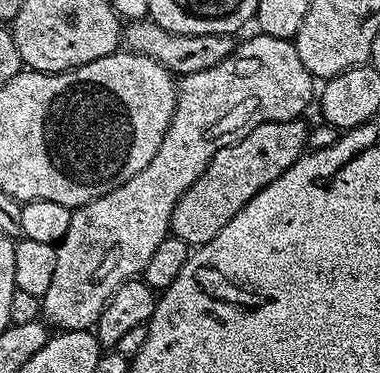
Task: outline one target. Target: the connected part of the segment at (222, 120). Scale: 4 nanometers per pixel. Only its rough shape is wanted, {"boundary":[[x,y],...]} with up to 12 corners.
{"boundary":[[241,39],[181,76],[174,118],[130,182],[75,209],[42,298],[95,329],[170,234],[218,150],[303,117],[292,40]]}

